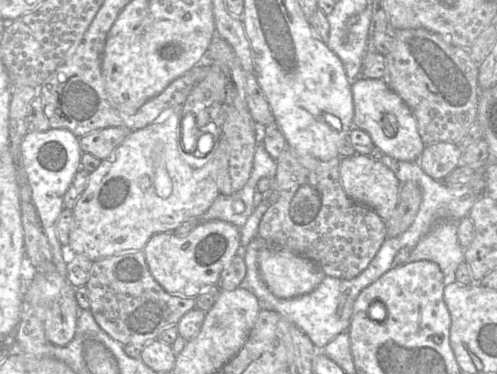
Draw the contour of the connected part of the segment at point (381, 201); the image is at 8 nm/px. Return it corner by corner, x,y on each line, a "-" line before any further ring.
359,154
341,158
339,176
341,185
350,199
373,209
384,221
392,216
397,206
401,184
379,159

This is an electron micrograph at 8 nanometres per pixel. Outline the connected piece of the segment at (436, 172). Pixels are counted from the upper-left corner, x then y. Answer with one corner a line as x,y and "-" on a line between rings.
437,142
424,147
418,163
428,176
442,181
460,164
462,153
458,144

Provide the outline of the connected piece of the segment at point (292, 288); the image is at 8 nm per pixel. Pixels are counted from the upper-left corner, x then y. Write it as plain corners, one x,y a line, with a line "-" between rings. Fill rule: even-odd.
265,243
258,253
258,267
267,288
283,299
312,292
326,277
309,258

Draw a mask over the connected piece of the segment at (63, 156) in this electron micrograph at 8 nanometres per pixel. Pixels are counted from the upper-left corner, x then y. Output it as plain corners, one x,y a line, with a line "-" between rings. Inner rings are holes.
50,128
44,132
27,132
21,143
23,165
31,188
33,204
48,239
53,264
63,277
67,277
67,264
63,258
62,245
56,234
56,221
64,209
64,195
75,174
81,168
82,153
79,138
67,129

